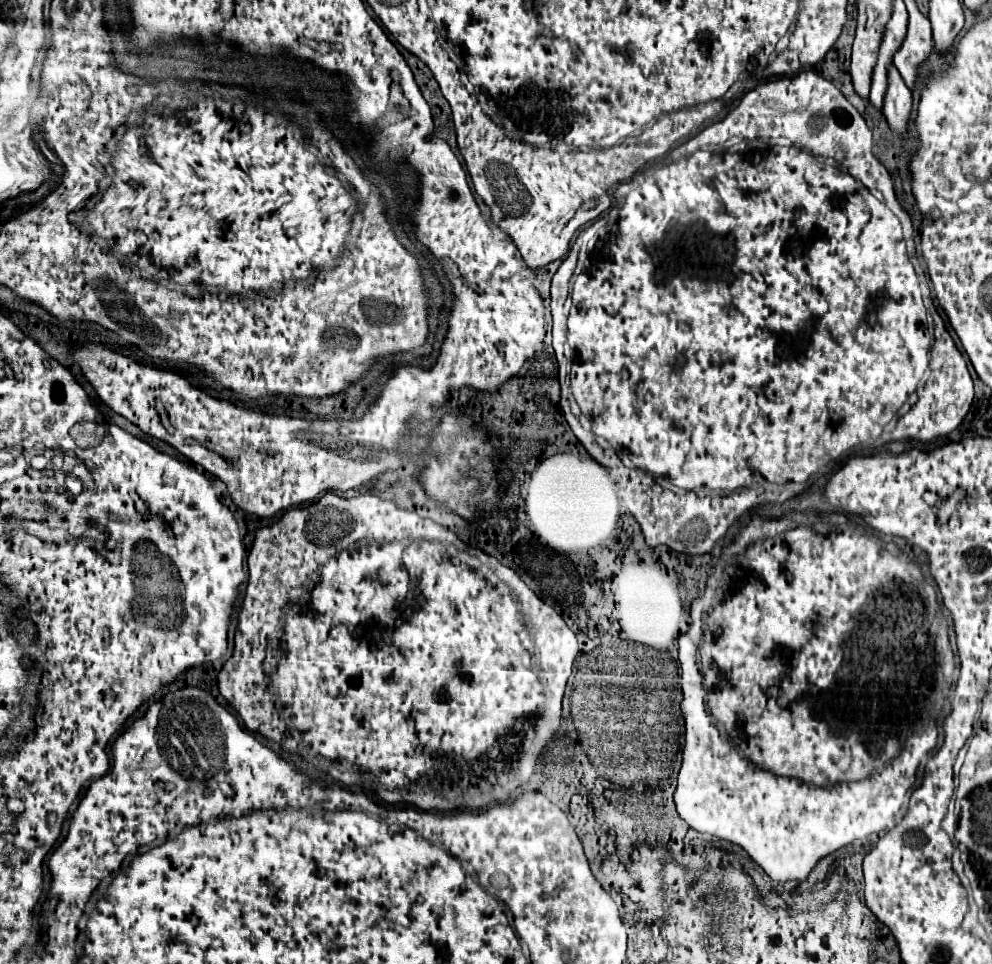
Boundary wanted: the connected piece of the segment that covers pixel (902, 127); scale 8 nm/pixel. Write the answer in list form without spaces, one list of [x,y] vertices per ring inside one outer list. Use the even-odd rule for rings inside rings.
[[[890,65],[888,69],[888,89],[884,95],[882,111],[894,133],[906,133],[906,123],[912,111],[912,93],[894,65]]]

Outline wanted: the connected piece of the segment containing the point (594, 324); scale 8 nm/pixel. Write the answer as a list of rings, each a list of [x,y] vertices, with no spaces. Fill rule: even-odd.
[[[802,71],[802,73],[792,75],[792,77],[768,81],[764,85],[758,85],[750,93],[746,93],[742,97],[740,105],[736,109],[732,109],[726,119],[704,127],[696,137],[692,137],[690,141],[672,149],[667,160],[663,161],[664,166],[663,163],[658,163],[658,166],[654,167],[654,171],[652,167],[647,167],[636,174],[631,182],[621,184],[615,191],[615,198],[616,194],[625,197],[620,213],[618,207],[612,209],[608,215],[599,218],[596,223],[592,223],[581,230],[571,245],[568,255],[564,257],[562,265],[554,273],[550,288],[550,308],[553,320],[552,341],[558,341],[558,337],[566,337],[566,349],[570,353],[568,357],[572,359],[568,365],[570,367],[568,387],[564,389],[560,383],[560,407],[570,429],[578,437],[578,441],[584,443],[588,453],[598,463],[602,463],[604,467],[608,467],[612,471],[616,485],[618,485],[618,493],[620,493],[626,509],[640,523],[648,547],[658,547],[658,543],[660,543],[660,545],[666,545],[674,551],[686,553],[686,555],[710,553],[714,549],[714,545],[728,533],[728,529],[732,525],[736,525],[746,513],[754,513],[760,505],[766,505],[766,503],[770,503],[770,505],[784,503],[800,494],[813,481],[826,475],[832,462],[841,461],[849,451],[850,454],[857,454],[860,449],[883,448],[890,441],[910,441],[910,439],[928,445],[938,437],[948,437],[964,421],[964,417],[972,405],[972,399],[974,399],[974,387],[972,387],[972,379],[970,379],[966,361],[964,361],[962,353],[956,349],[950,333],[946,331],[942,317],[938,313],[934,313],[936,309],[930,296],[929,281],[919,259],[916,259],[911,217],[897,200],[892,177],[886,171],[886,167],[878,161],[872,147],[874,147],[872,131],[868,129],[864,117],[848,103],[848,99],[840,93],[840,89],[836,89],[834,83],[830,83],[822,75],[818,75],[814,71]],[[778,137],[786,137],[786,139],[790,139],[790,143],[782,145],[782,143],[764,141],[764,139],[778,139]]]

